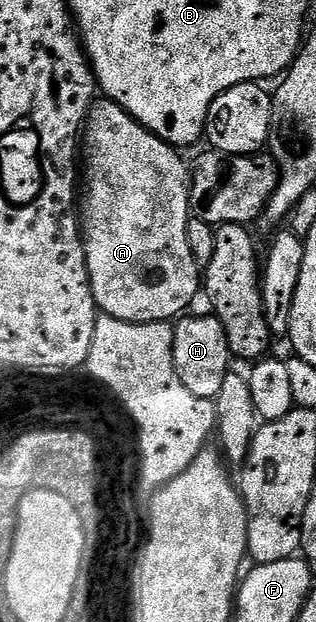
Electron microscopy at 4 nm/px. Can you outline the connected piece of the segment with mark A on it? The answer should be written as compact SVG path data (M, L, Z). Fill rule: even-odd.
M100 98L88 109L88 119L82 129L82 176L88 179L88 189L82 192L82 235L84 253L88 263L88 273L92 283L92 296L96 299L96 307L105 316L113 316L131 324L154 324L172 322L181 314L187 313L195 298L196 292L202 288L202 268L196 263L194 254L190 254L190 242L186 242L186 226L190 219L190 176L186 164L176 160L177 149L166 141L158 139L154 133L146 130L122 106L107 98Z

